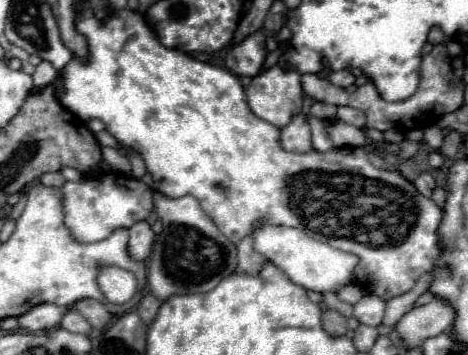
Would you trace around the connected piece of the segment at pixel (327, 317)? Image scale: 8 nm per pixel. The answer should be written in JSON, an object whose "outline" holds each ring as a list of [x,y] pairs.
{"outline":[[[325,310],[321,316],[323,328],[331,336],[343,336],[347,332],[347,318],[337,310]]]}

